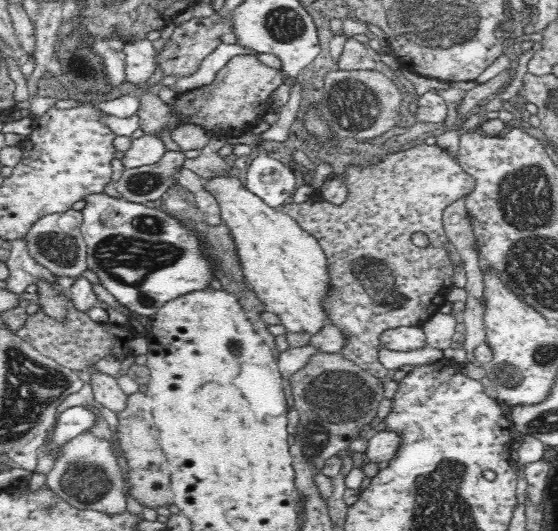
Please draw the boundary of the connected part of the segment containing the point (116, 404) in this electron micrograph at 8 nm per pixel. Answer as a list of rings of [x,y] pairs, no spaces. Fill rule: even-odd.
[[[90,363],[86,367],[86,371],[90,373],[89,384],[91,386],[93,397],[98,403],[102,403],[104,407],[108,407],[110,411],[118,413],[126,407],[128,396],[122,392],[118,386],[118,380],[110,374],[106,374],[98,370],[95,363]]]

